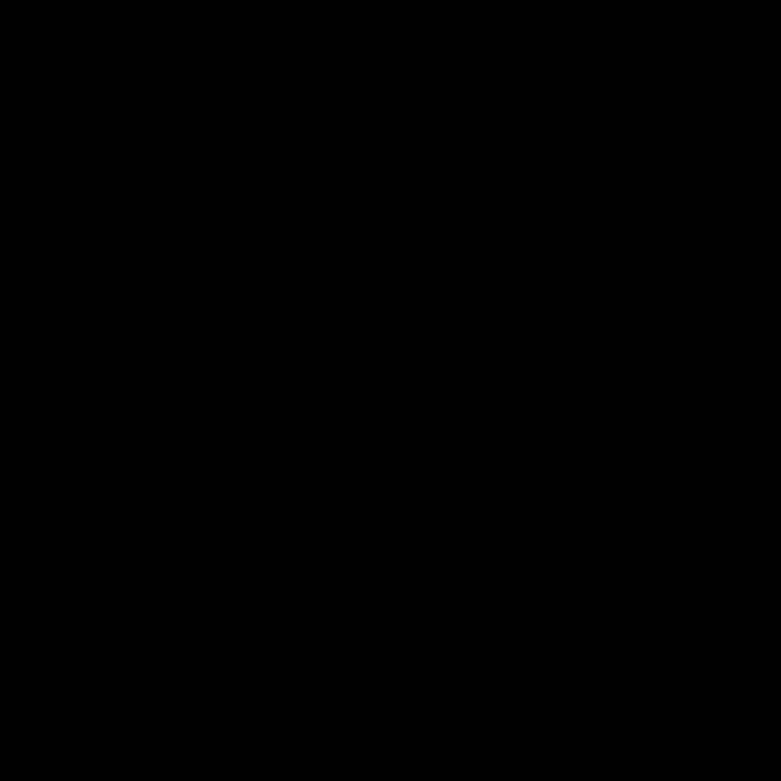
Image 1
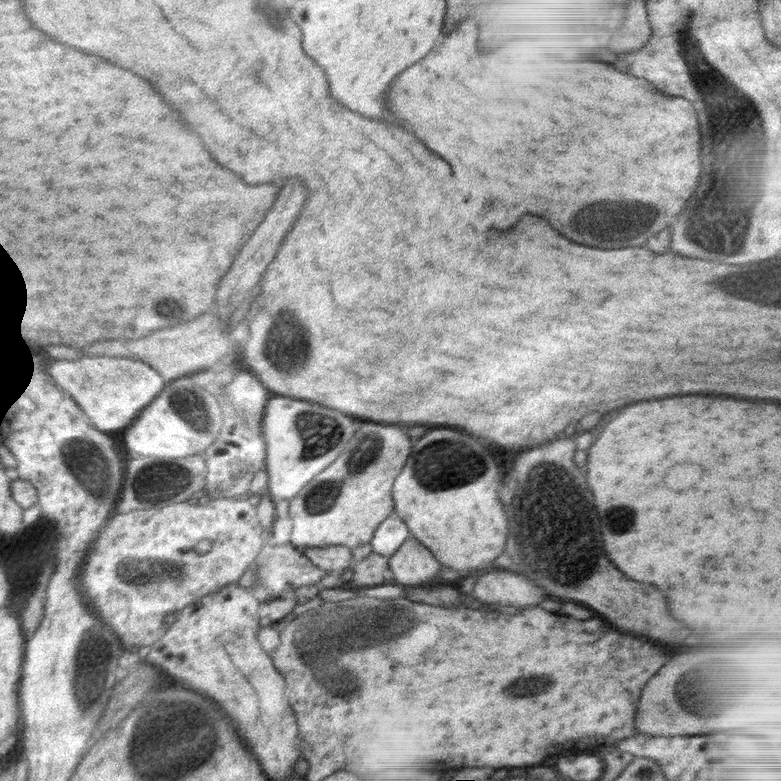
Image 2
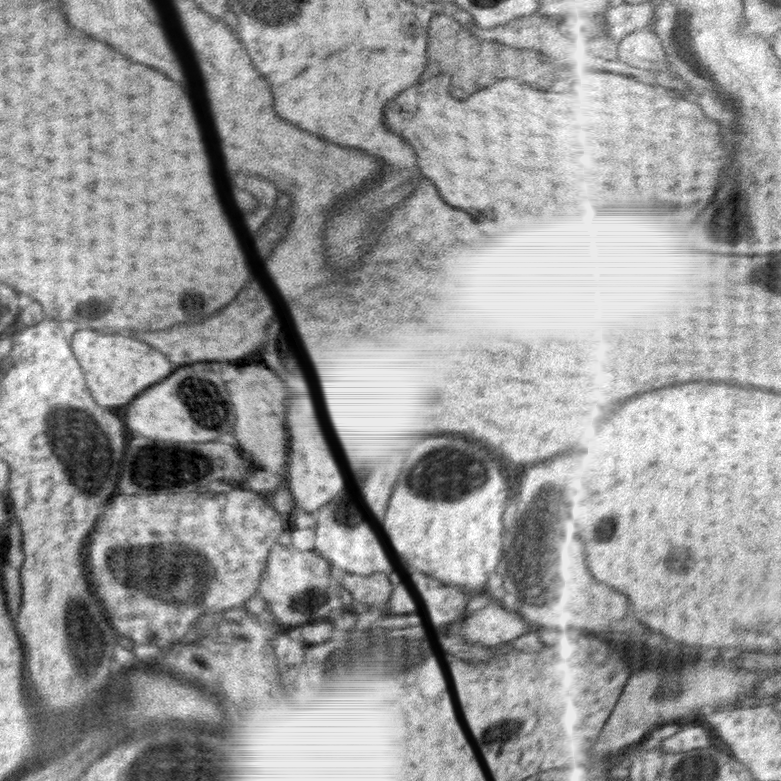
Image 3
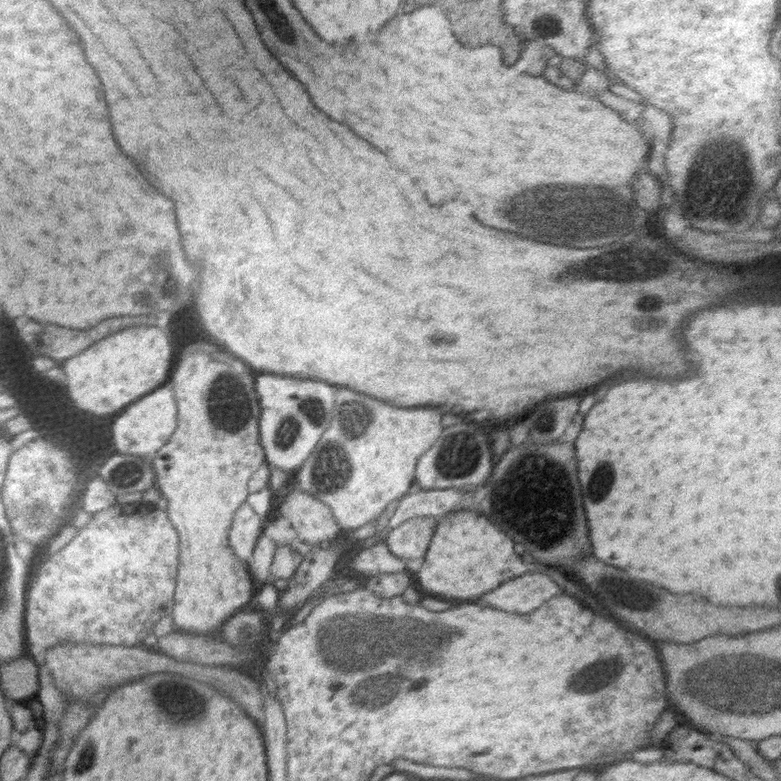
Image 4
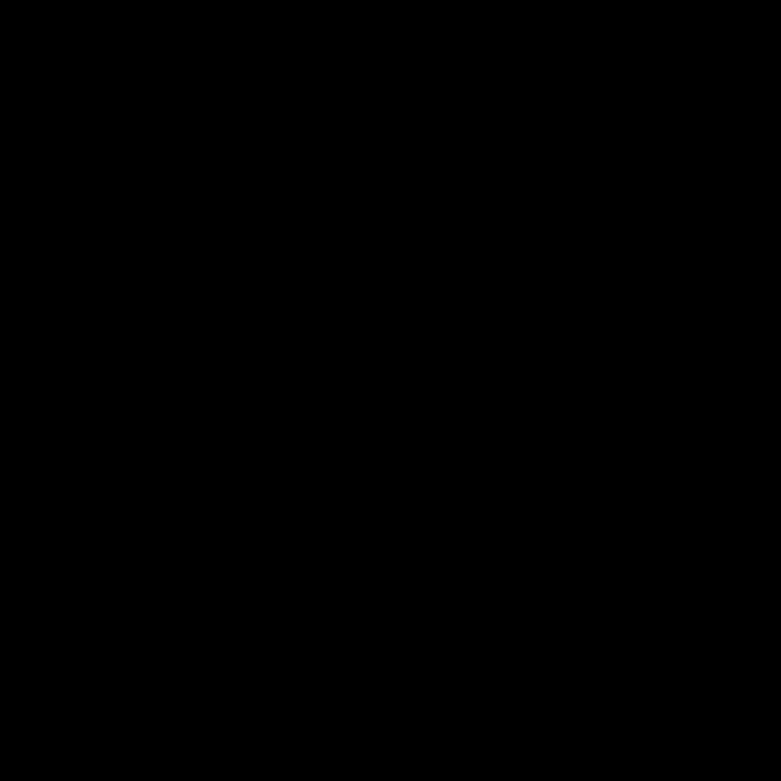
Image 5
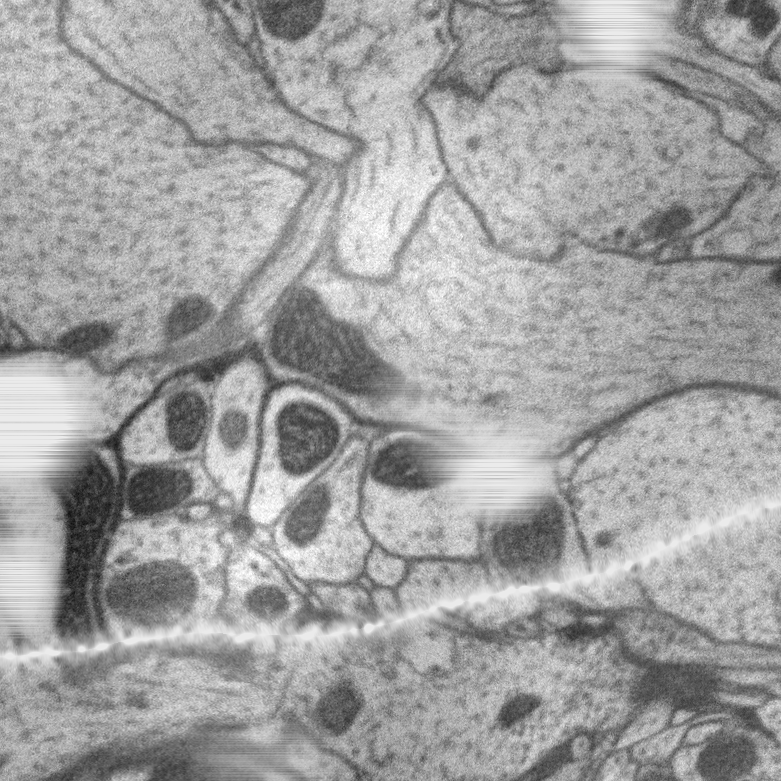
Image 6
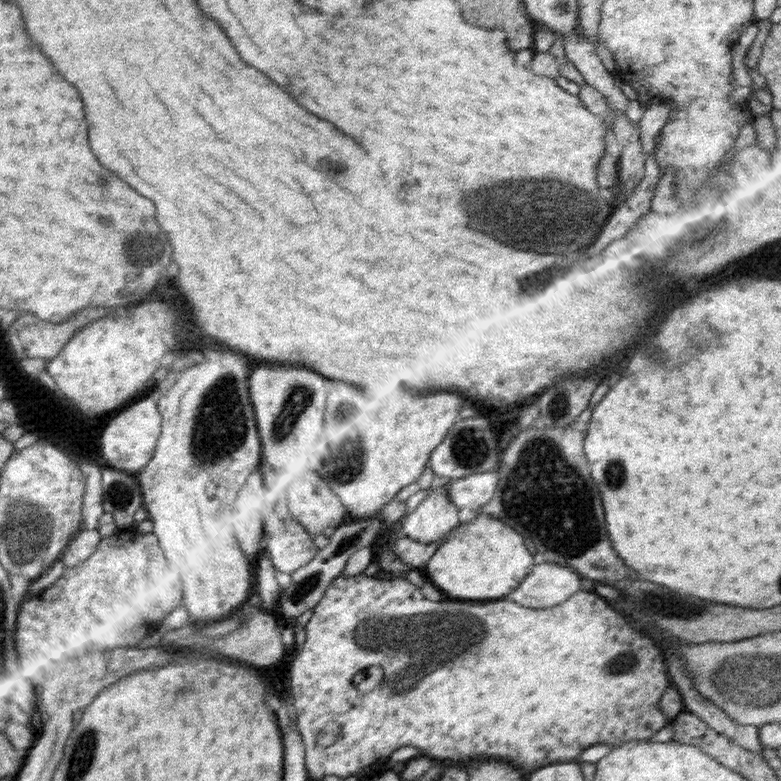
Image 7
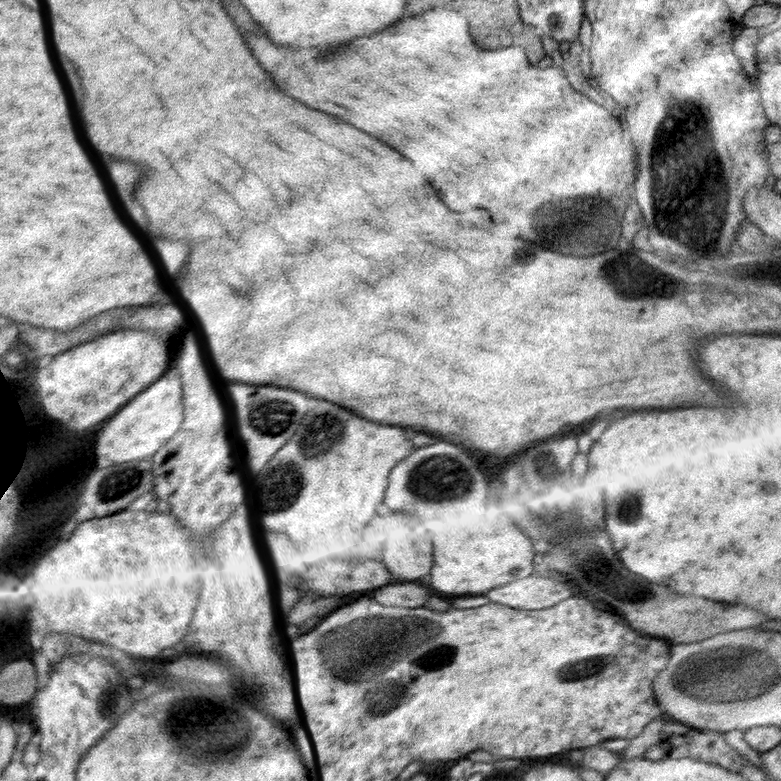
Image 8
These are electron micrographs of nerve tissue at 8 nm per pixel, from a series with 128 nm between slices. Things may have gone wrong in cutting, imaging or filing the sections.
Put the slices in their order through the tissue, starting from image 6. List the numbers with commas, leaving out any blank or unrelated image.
6, 3, 2, 8, 4, 7

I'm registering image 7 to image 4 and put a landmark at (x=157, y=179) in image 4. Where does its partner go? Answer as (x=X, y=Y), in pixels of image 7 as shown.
(x=140, y=183)

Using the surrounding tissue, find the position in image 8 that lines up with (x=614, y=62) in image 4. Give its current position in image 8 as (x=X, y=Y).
(x=597, y=60)

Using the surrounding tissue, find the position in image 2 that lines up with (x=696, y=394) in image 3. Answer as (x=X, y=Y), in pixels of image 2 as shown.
(x=703, y=404)

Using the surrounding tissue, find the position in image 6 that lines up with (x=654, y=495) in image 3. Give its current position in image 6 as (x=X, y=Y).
(x=651, y=499)

